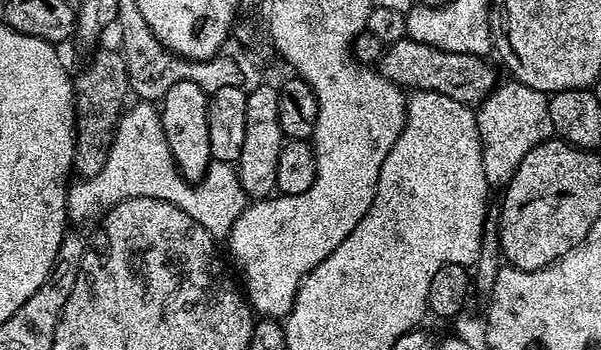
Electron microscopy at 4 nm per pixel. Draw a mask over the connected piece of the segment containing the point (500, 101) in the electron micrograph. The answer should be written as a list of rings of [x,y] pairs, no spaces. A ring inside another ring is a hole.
[[[508,81],[495,86],[475,112],[483,152],[484,175],[493,188],[507,186],[523,157],[554,133],[548,95],[522,82]]]

